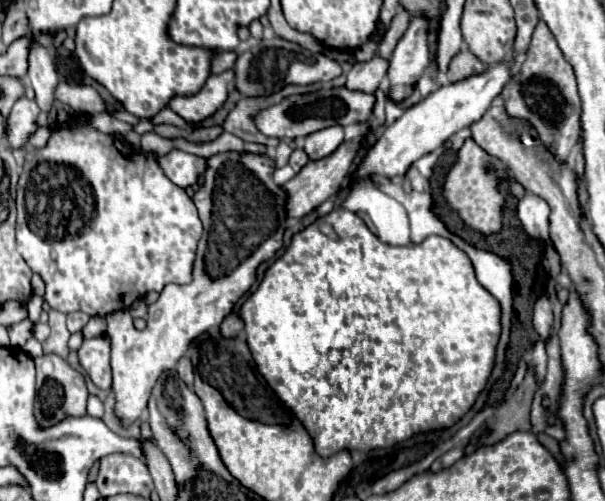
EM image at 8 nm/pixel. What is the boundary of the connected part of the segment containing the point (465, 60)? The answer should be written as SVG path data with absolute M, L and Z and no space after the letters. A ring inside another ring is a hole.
M465 50L465 52L459 52L457 56L453 56L449 70L447 70L447 78L449 78L449 82L457 82L457 80L463 80L467 76L479 74L485 68L487 68L485 62L477 60L477 56L473 56L473 52Z

